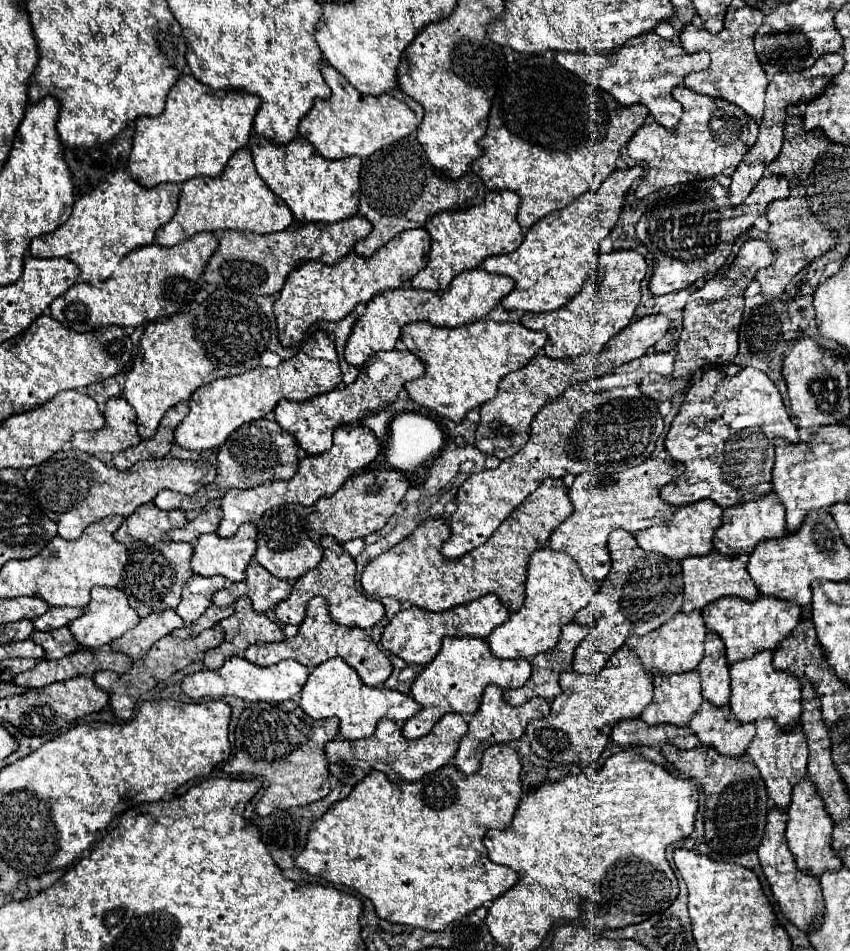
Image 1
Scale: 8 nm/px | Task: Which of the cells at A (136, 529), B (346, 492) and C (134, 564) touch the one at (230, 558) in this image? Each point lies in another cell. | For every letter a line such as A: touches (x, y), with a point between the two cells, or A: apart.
A: apart
B: touches (256, 540)
C: touches (191, 558)

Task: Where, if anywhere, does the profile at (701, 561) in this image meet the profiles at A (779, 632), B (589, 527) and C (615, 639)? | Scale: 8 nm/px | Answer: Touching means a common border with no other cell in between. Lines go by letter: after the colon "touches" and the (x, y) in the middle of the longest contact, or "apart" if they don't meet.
A: touches (734, 596)
B: apart
C: touches (683, 584)

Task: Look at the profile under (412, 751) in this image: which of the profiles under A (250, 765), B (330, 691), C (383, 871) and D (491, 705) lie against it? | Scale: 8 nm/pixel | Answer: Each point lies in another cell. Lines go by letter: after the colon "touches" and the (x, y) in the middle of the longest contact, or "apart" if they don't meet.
A: touches (326, 755)
B: touches (374, 730)
C: touches (399, 780)
D: touches (460, 740)

